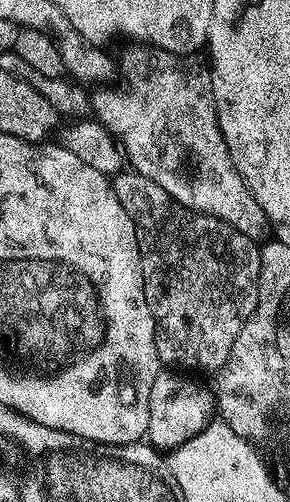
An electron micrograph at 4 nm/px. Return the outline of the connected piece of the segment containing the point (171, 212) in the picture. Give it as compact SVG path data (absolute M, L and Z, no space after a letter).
M123 169L113 176L112 186L116 197L120 201L120 205L124 205L124 213L132 213L140 215L140 207L146 203L146 199L150 201L160 201L160 205L164 203L164 217L168 217L166 223L170 223L170 227L164 231L160 231L160 235L154 237L146 237L146 245L144 245L144 261L140 261L140 269L144 277L144 297L150 306L150 312L154 318L154 344L158 350L158 358L163 364L175 363L175 368L184 369L180 367L191 367L194 371L210 371L210 373L217 373L221 367L226 364L230 356L232 345L236 341L236 337L242 332L242 326L250 320L256 306L258 298L258 285L256 280L260 277L260 269L262 268L262 253L256 246L255 240L244 237L244 233L240 233L240 229L232 229L232 225L228 225L224 221L220 221L216 217L206 215L202 211L193 211L191 207L186 207L186 215L182 213L184 209L180 209L180 204L174 200L171 195L164 193L164 189L160 189L160 185L156 185L156 181L148 181L148 177L138 174L133 169Z

